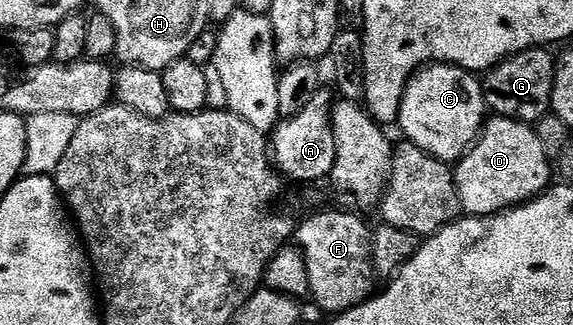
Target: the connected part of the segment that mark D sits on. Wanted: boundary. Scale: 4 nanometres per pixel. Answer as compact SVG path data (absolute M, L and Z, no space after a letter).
M492 116L484 124L479 140L454 166L459 208L468 217L487 217L491 213L501 213L504 209L514 209L516 205L523 205L540 196L552 184L551 169L553 173L552 158L545 155L545 147L541 147L541 139L537 139L532 126L508 117Z

